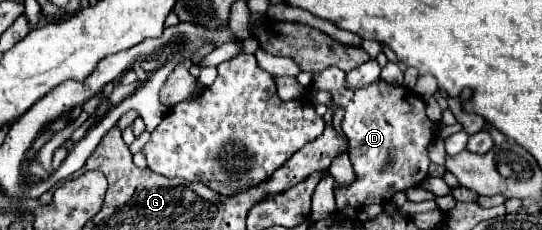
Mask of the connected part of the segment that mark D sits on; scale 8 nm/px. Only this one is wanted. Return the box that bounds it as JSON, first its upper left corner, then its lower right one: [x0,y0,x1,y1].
[313,67,437,212]

